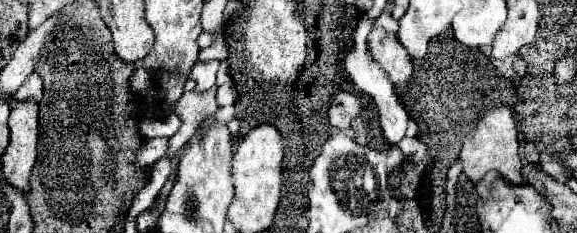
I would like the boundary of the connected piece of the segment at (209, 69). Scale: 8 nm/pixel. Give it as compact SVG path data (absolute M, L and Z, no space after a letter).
M198 61L190 71L190 79L196 81L196 89L204 91L214 85L216 71L218 71L218 61L206 61L206 63Z

